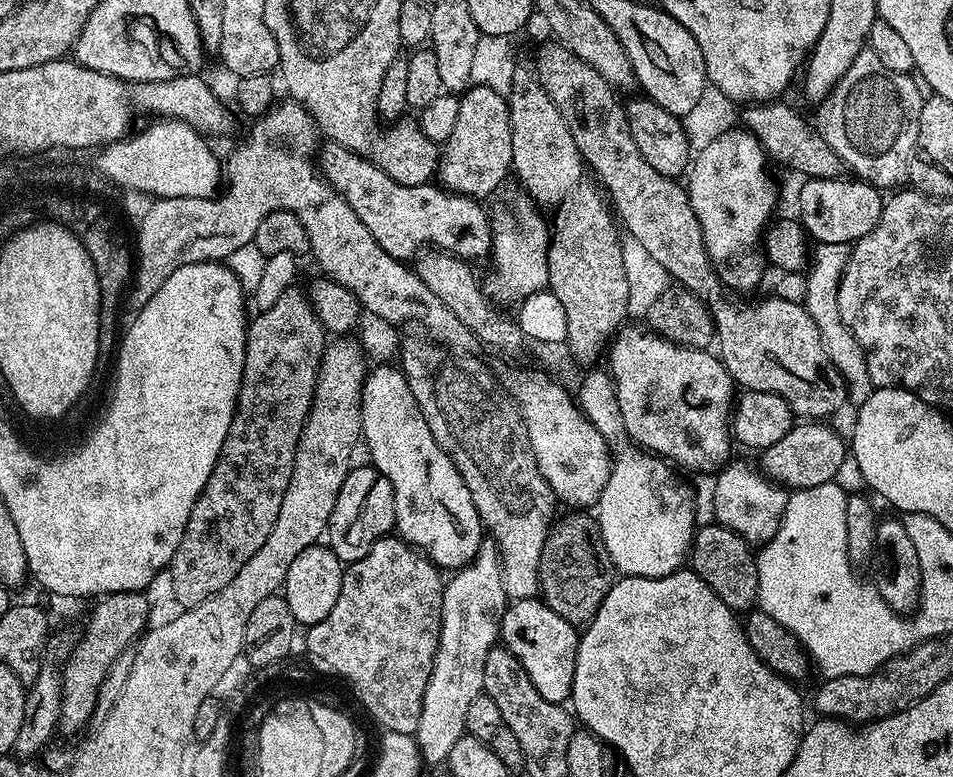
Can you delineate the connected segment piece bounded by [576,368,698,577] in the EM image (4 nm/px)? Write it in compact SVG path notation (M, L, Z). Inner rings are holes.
M598 369L587 371L589 373L583 378L579 390L576 390L576 400L584 416L602 434L613 456L611 476L596 505L603 541L613 569L619 575L666 577L679 571L691 553L698 524L694 498L667 461L631 442L622 422L612 375L607 369Z

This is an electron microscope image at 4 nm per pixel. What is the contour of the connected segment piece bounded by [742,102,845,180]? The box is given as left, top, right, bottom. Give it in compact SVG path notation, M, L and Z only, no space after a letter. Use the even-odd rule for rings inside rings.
M752 102L747 105L744 112L743 127L752 132L760 140L765 153L773 161L781 160L784 164L789 164L796 172L801 172L801 177L813 180L825 180L826 178L837 178L845 171L844 163L830 150L830 146L825 142L823 135L816 132L784 102Z

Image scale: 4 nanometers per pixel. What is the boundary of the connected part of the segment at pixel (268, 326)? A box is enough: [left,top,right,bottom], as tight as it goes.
[170,286,326,609]

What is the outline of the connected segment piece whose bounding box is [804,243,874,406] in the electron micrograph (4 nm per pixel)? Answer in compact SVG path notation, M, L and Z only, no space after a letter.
M817 243L813 249L807 271L807 292L804 305L814 318L824 340L827 342L827 353L831 356L834 366L843 374L848 386L849 403L859 406L874 390L869 370L866 366L865 351L852 331L842 322L842 314L838 309L838 286L841 276L849 262L851 245L846 243Z

